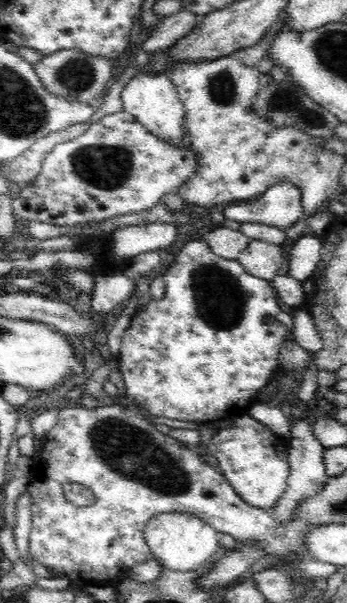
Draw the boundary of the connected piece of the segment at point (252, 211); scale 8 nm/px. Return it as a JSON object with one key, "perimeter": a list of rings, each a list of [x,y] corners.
{"perimeter":[[[278,181],[268,187],[260,199],[227,205],[223,214],[236,222],[266,223],[285,230],[302,216],[302,211],[300,187],[292,181]]]}

